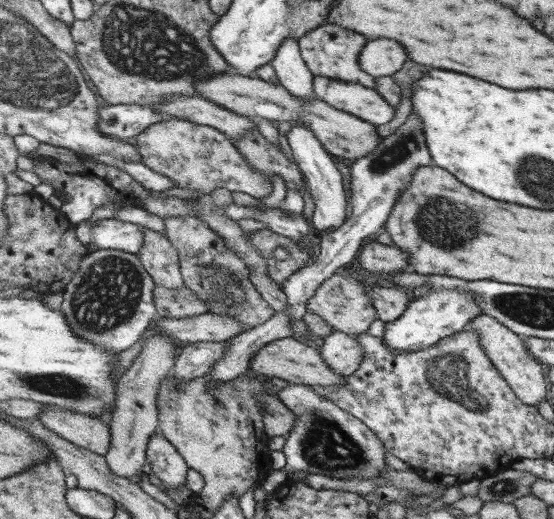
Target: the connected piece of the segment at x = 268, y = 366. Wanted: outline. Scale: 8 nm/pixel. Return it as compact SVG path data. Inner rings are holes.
M294 337L277 339L272 343L267 343L251 359L250 368L255 373L261 373L267 377L278 377L289 383L321 385L326 389L331 386L341 386L345 384L346 376L340 375L326 363L321 355L320 348L313 342L305 342Z

